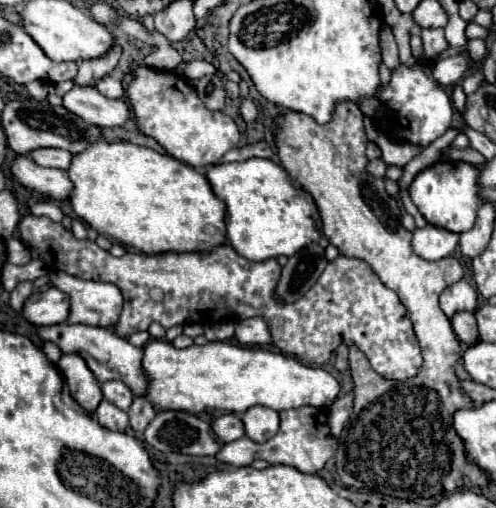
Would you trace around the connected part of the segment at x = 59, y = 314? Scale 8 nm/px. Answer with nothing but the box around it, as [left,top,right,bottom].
[23,289,69,325]

